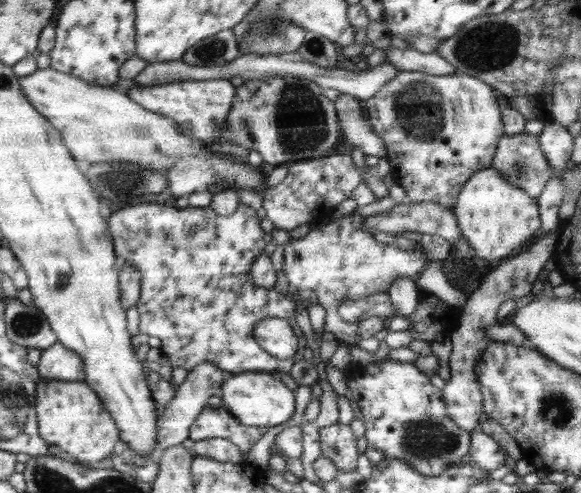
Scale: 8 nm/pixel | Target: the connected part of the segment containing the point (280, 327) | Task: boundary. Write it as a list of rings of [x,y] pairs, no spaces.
[[[264,318],[255,323],[253,334],[255,341],[276,358],[287,360],[296,354],[298,337],[286,319]]]

